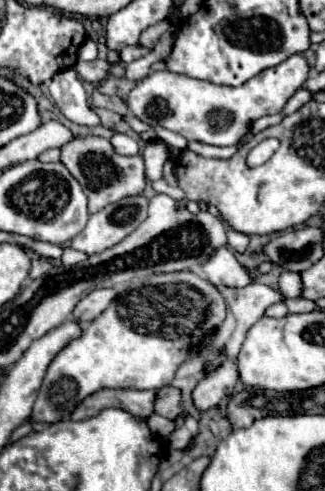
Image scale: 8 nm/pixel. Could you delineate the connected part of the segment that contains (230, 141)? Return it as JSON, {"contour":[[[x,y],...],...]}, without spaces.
{"contour":[[[299,53],[291,55],[287,61],[271,69],[265,69],[263,73],[255,75],[253,79],[249,79],[239,87],[221,87],[209,81],[199,81],[171,71],[155,71],[135,83],[125,103],[129,111],[147,125],[155,127],[159,121],[167,131],[175,131],[183,135],[187,141],[229,147],[237,145],[237,141],[249,131],[251,123],[257,121],[259,117],[281,113],[287,99],[303,85],[307,77],[309,77],[309,65],[305,57]]]}

